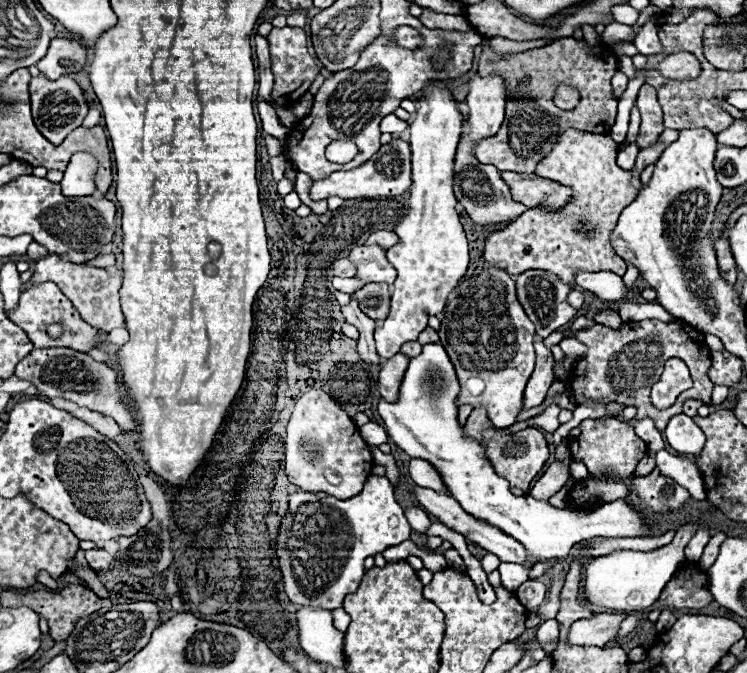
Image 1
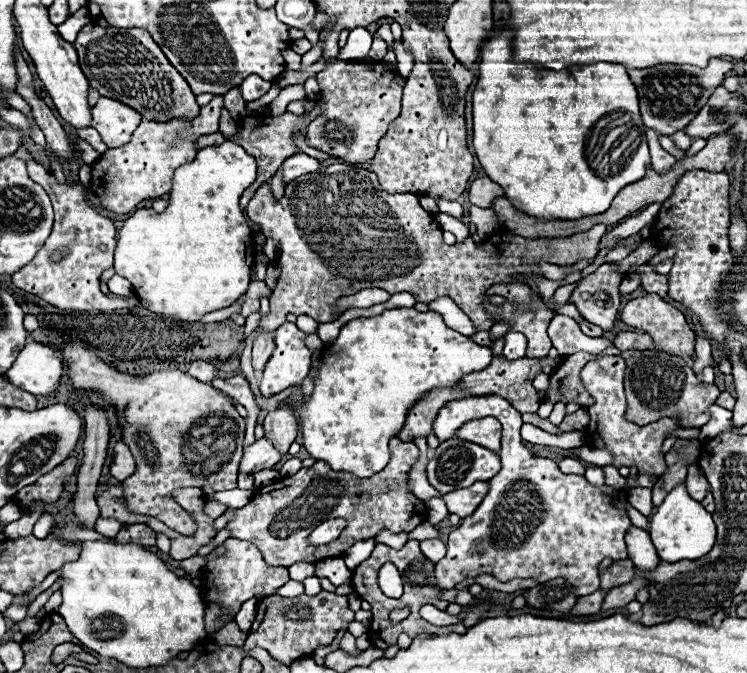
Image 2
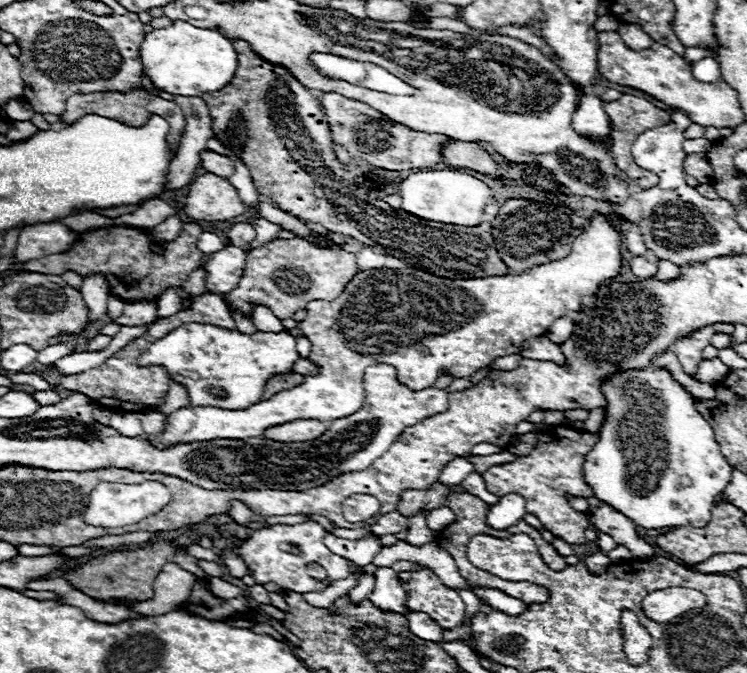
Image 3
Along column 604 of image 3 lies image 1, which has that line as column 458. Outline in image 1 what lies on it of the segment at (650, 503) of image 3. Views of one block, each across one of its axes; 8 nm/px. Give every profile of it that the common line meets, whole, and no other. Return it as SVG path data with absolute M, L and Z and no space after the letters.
M426 344L422 348L422 354L410 360L398 400L380 400L378 412L386 424L388 436L396 442L396 446L410 458L430 462L442 476L442 482L448 488L450 496L458 500L470 516L476 516L476 520L484 520L486 524L492 524L494 528L508 532L508 536L512 536L514 540L522 542L530 556L528 562L536 564L540 560L564 558L574 544L596 536L638 538L656 536L662 530L660 526L650 526L628 500L614 500L602 504L586 516L578 516L566 508L554 508L546 500L534 500L532 496L514 496L508 488L508 480L498 476L490 460L486 458L484 444L464 434L464 426L460 426L458 422L458 394L458 378L446 350L440 344Z

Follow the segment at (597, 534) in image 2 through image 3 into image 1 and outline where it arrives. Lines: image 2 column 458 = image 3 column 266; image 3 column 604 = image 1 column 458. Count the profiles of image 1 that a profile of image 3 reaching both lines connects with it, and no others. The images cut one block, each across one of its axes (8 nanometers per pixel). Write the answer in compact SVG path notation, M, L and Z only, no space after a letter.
M432 82L424 96L420 98L420 108L416 112L414 122L410 124L410 150L412 150L412 188L410 188L410 208L402 222L394 228L398 234L398 242L388 248L388 260L398 270L398 278L394 282L394 292L390 300L390 314L376 328L374 340L376 350L382 358L392 358L400 352L400 346L418 338L418 334L428 326L428 318L436 316L444 310L448 294L458 286L458 280L466 274L468 268L468 240L464 228L460 224L460 216L456 212L456 198L452 192L454 178L454 154L462 134L462 114L456 110L456 104L446 88L448 82Z

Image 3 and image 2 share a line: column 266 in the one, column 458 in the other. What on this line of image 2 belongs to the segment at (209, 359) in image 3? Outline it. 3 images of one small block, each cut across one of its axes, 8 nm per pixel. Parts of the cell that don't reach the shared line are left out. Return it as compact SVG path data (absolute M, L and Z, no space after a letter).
M392 308L374 318L350 320L340 328L338 338L324 350L322 356L314 392L308 402L302 402L302 406L296 408L304 448L314 460L324 460L334 470L352 472L358 478L370 478L388 464L388 440L400 432L406 410L422 394L432 388L456 386L460 376L484 370L492 362L492 350L488 346L480 346L468 336L448 328L438 312L418 312L414 308Z

